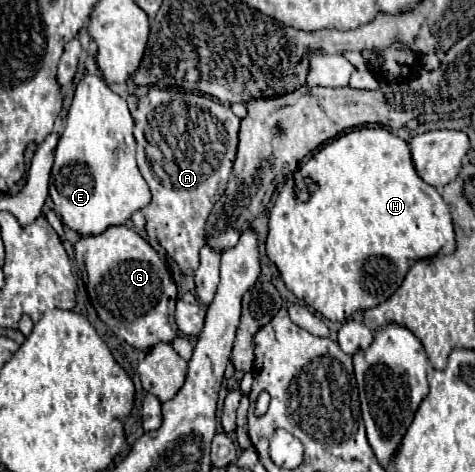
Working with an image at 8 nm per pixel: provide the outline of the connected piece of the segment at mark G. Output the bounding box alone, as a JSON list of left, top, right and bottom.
[74,226,178,352]

